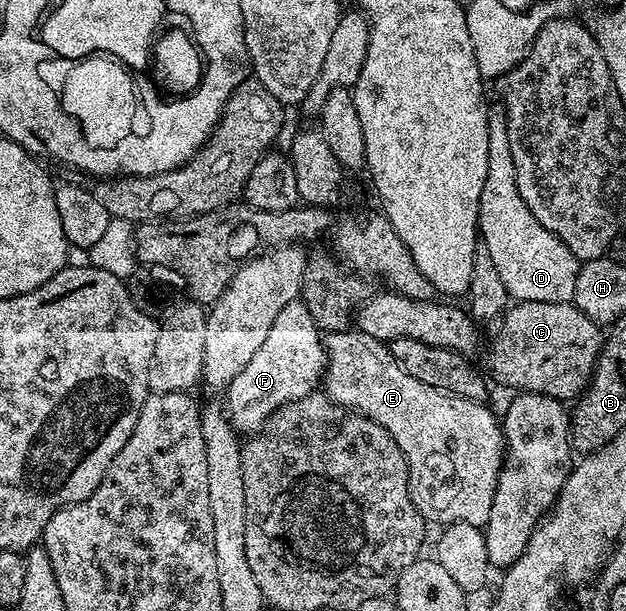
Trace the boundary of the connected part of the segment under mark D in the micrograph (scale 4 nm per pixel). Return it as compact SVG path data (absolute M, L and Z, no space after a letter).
M490 145L487 149L487 181L483 181L477 222L480 242L487 245L499 278L514 300L572 303L579 261L555 233L535 221L531 209L527 209L527 201L517 192L511 149L508 145L500 146Z

